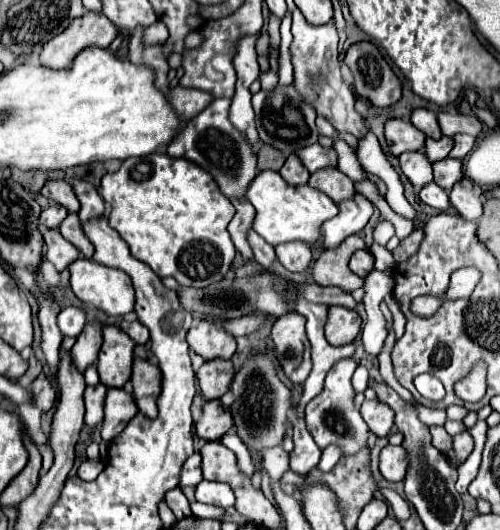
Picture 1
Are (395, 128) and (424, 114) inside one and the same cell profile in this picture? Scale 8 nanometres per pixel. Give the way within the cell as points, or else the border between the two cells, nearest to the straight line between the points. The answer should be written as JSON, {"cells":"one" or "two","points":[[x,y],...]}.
{"cells":"two","points":[[411,120],[412,125],[414,125],[414,127],[417,127],[422,133],[424,133],[424,135],[427,135],[427,138]]}

